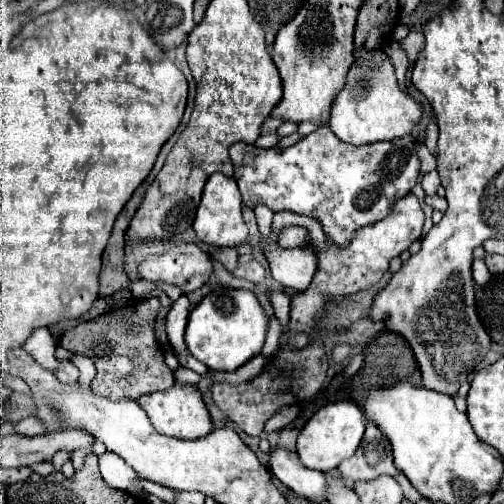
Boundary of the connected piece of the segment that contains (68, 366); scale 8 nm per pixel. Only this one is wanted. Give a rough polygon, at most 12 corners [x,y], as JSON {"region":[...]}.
{"region":[[63,361],[55,371],[63,385],[77,385],[79,369]]}

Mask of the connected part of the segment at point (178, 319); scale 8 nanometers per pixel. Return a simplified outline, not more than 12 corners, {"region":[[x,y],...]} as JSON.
{"region":[[183,295],[167,313],[167,337],[179,353],[187,351],[183,339],[189,299]]}

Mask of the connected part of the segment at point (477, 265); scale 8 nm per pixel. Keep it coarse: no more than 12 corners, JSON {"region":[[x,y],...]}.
{"region":[[481,259],[473,261],[473,277],[481,287],[491,279]]}

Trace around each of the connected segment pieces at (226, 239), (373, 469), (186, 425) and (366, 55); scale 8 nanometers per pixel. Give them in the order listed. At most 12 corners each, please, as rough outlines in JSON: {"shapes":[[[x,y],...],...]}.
{"shapes":[[[213,173],[193,221],[207,245],[247,239],[233,177]],[[367,423],[353,457],[339,465],[345,481],[399,475],[389,439]],[[195,385],[139,397],[161,435],[199,439],[213,421]],[[355,51],[329,127],[365,145],[411,135],[423,107],[389,55]]]}

